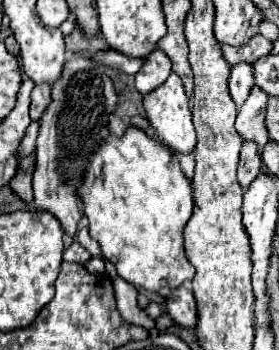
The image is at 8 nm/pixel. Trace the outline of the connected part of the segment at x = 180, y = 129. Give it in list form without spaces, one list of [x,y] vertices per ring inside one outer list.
[[[170,73],[170,77],[162,85],[158,85],[152,93],[144,95],[144,109],[146,109],[148,121],[152,123],[152,127],[156,129],[164,145],[174,149],[176,153],[190,153],[194,149],[196,133],[194,133],[192,119],[190,119],[190,103],[184,93],[182,81],[176,73]]]

